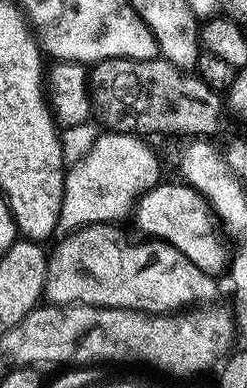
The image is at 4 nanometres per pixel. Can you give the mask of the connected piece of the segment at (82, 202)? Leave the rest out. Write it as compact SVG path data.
M103 132L93 146L82 155L89 160L87 176L87 196L77 198L79 202L70 203L69 199L61 197L61 215L67 218L73 215L74 221L65 228L66 241L87 224L112 223L119 220L128 209L134 207L135 201L144 193L160 183L159 162L152 150L142 141L142 137L134 133Z

